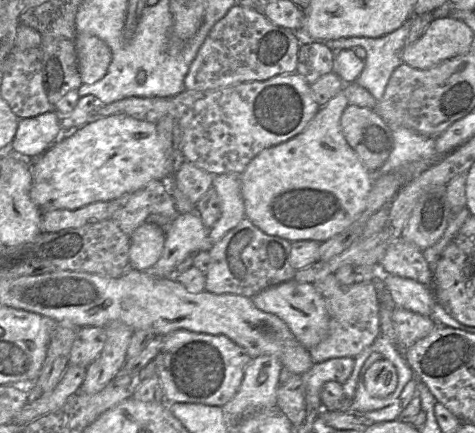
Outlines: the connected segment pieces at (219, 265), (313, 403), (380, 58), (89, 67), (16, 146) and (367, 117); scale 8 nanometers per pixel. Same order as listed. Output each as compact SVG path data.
M244 218L219 241L211 243L210 267L205 273L205 291L252 298L259 292L294 279L297 272L290 263L289 240L264 233Z
M334 358L324 362L314 363L312 367L301 375L307 410L322 411L320 391L327 382L344 384L353 372L352 358Z
M416 15L393 32L378 38L347 37L326 43L334 52L362 47L366 51L364 68L355 82L380 102L394 70L402 62L402 51Z
M87 33L77 34L75 46L81 84L93 84L103 78L112 60L109 46Z
M55 110L33 118L19 119L10 148L19 157L34 159L58 141L62 132Z
M348 104L340 126L348 144L371 173L379 172L393 148L391 127L373 109Z

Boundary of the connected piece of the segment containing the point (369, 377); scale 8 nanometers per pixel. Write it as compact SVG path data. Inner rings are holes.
M380 359L365 371L362 382L370 396L385 398L397 387L396 368L389 360Z

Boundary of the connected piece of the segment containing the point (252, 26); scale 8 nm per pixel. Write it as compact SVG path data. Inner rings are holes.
M236 4L211 29L184 79L185 90L205 91L249 81L264 81L275 76L296 73L299 49L302 44L299 33L279 27L255 8Z

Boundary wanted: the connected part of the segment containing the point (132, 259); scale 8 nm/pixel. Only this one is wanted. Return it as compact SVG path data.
M153 223L137 227L130 237L129 264L133 270L149 270L160 258L165 231Z

